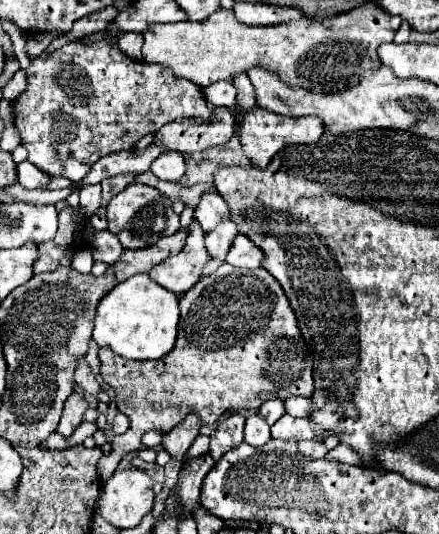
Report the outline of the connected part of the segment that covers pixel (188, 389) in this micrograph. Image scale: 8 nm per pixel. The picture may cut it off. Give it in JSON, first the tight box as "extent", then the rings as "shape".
{"extent":[96,263,314,479],"shape":[[[222,263],[210,277],[198,281],[198,285],[180,299],[180,311],[176,347],[158,361],[128,361],[114,355],[112,349],[100,349],[100,375],[104,383],[114,389],[118,411],[130,417],[130,429],[112,439],[112,451],[100,457],[96,465],[104,479],[114,475],[114,467],[118,467],[124,455],[140,449],[140,439],[146,431],[170,433],[190,413],[196,413],[202,425],[212,425],[226,413],[258,409],[268,399],[284,401],[294,395],[310,397],[314,391],[312,357],[302,341],[294,311],[282,287],[266,269],[240,269]]]}

